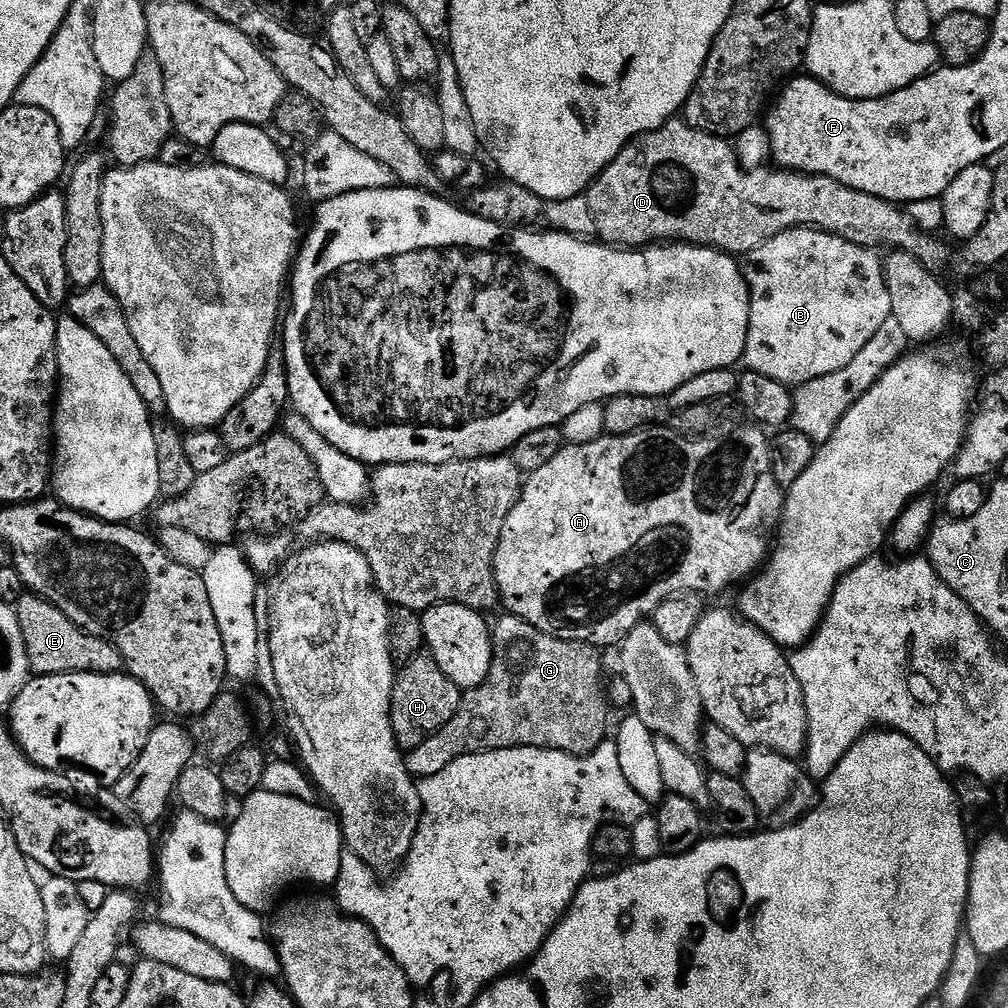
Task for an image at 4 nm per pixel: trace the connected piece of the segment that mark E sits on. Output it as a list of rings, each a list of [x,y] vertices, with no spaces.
[[[26,594],[14,607],[28,643],[28,657],[36,676],[71,672],[93,672],[103,676],[115,676],[125,671],[122,654],[113,644],[74,626],[74,622],[70,622],[70,618],[62,614],[62,610],[58,610],[40,596]]]

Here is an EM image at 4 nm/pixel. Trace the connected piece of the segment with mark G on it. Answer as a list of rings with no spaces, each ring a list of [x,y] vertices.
[[[504,614],[497,624],[491,625],[492,630],[492,665],[490,666],[490,674],[486,678],[486,682],[482,682],[482,686],[467,689],[461,695],[460,705],[458,706],[458,714],[454,714],[454,718],[450,718],[450,722],[446,722],[446,726],[442,726],[442,730],[433,732],[422,743],[407,753],[408,773],[420,780],[430,778],[434,774],[446,770],[446,766],[450,766],[450,762],[454,762],[463,756],[470,754],[478,754],[479,752],[493,752],[494,750],[502,750],[503,748],[545,748],[546,750],[558,750],[566,754],[574,754],[575,756],[588,756],[594,750],[598,750],[598,746],[609,739],[610,728],[608,732],[608,712],[610,713],[610,701],[608,699],[608,690],[606,687],[606,679],[600,673],[600,655],[597,649],[591,644],[579,644],[573,640],[563,640],[562,638],[554,638],[550,634],[542,634],[542,630],[538,630],[534,626],[530,626],[530,622],[526,622],[522,618],[511,614]]]

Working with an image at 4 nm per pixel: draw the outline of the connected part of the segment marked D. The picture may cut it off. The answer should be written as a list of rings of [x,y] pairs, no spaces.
[[[682,118],[670,119],[658,130],[637,136],[629,142],[588,187],[586,195],[586,212],[590,220],[592,216],[592,224],[600,235],[597,237],[617,248],[639,250],[665,242],[679,242],[697,244],[699,248],[716,248],[740,258],[762,246],[762,242],[791,228],[818,228],[821,233],[829,232],[838,238],[846,238],[846,242],[854,242],[863,248],[905,252],[935,273],[948,264],[948,248],[939,240],[940,236],[920,229],[901,205],[874,198],[874,194],[866,194],[850,186],[842,186],[842,182],[834,182],[834,178],[825,176],[789,172],[776,166],[747,172],[740,165],[735,147],[725,137],[694,130],[694,126]]]

